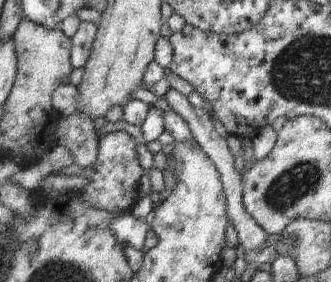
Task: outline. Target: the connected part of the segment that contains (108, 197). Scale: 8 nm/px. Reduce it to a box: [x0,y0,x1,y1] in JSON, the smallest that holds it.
[81,131,146,212]

